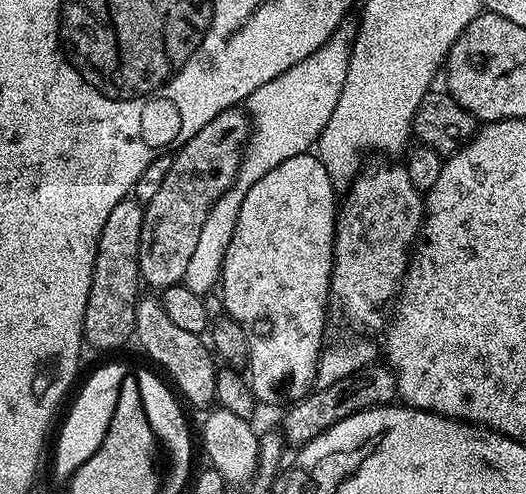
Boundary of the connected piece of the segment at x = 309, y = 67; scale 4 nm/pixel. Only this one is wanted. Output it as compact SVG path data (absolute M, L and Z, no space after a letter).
M348 16L344 18L343 23L333 32L333 36L329 36L329 40L325 40L325 44L321 48L317 48L317 52L313 52L313 56L305 56L305 60L301 60L301 64L293 64L293 68L289 68L289 72L281 72L281 76L277 76L277 80L269 80L269 84L261 84L261 88L257 88L257 92L253 92L247 98L245 109L251 120L251 136L247 139L247 149L243 151L243 159L239 165L234 184L216 200L213 208L209 208L209 216L205 216L205 224L201 227L201 237L197 239L197 249L193 251L193 257L190 258L189 265L185 267L185 276L181 283L185 288L189 288L189 292L197 292L207 296L210 295L209 292L214 286L216 289L220 285L223 277L225 252L229 249L229 240L233 240L233 228L237 228L237 216L241 212L241 200L245 200L245 192L249 192L249 188L253 188L253 184L257 184L257 180L261 180L261 176L266 176L269 172L273 172L273 168L277 168L277 164L285 164L285 160L290 160L293 156L308 153L318 143L325 124L329 124L329 116L333 116L333 108L337 108L337 100L341 100L341 88L345 88L345 75L349 73L349 56L355 43L356 29L357 22L354 17Z

